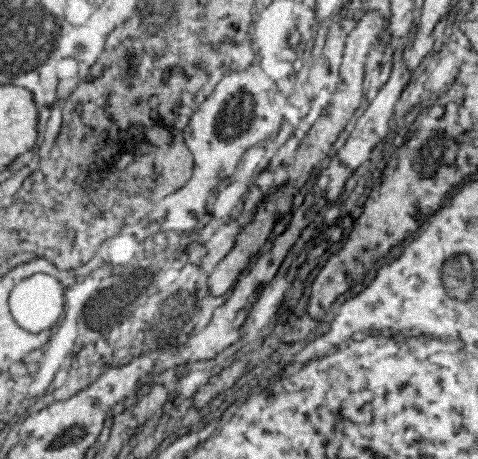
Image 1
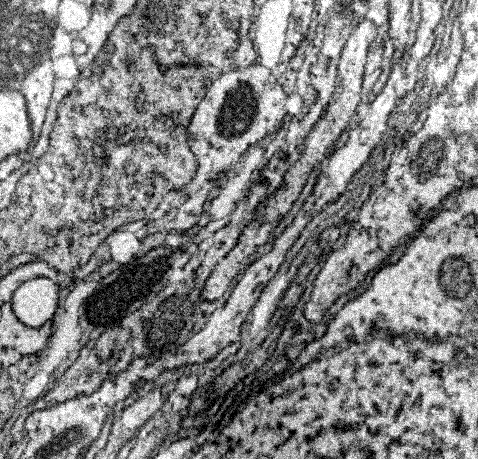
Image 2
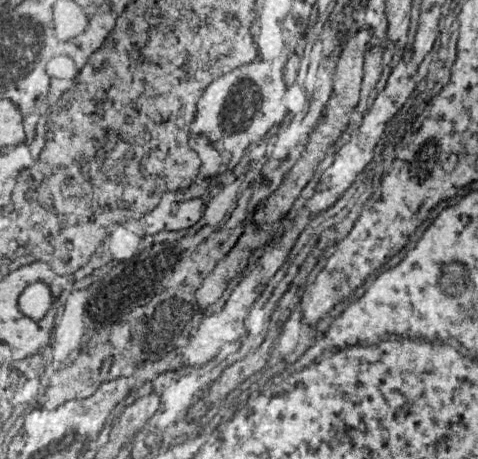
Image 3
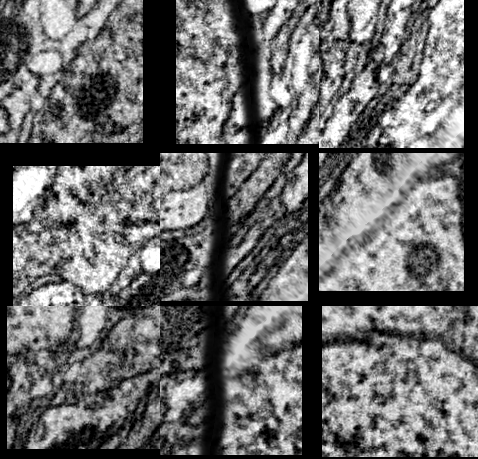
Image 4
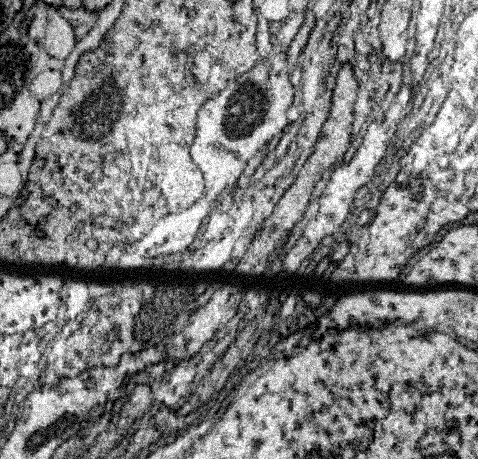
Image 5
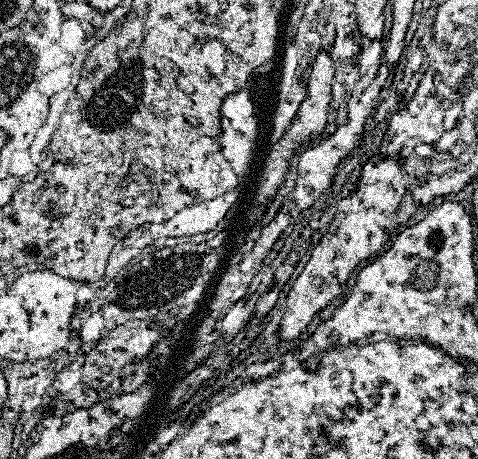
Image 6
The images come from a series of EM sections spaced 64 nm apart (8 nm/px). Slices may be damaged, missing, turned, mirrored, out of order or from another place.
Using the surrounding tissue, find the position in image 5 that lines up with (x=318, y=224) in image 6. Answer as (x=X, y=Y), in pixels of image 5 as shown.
(x=336, y=253)

